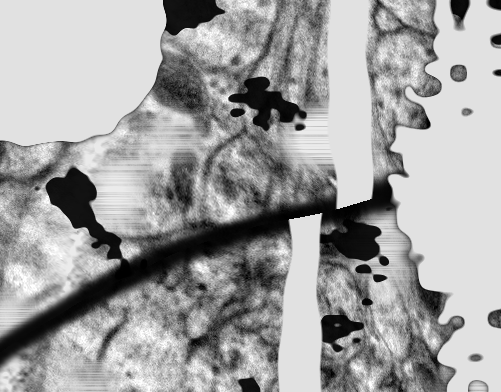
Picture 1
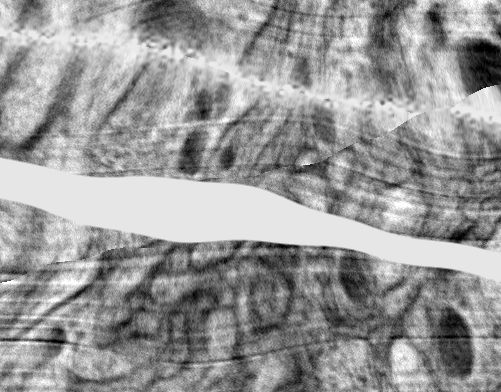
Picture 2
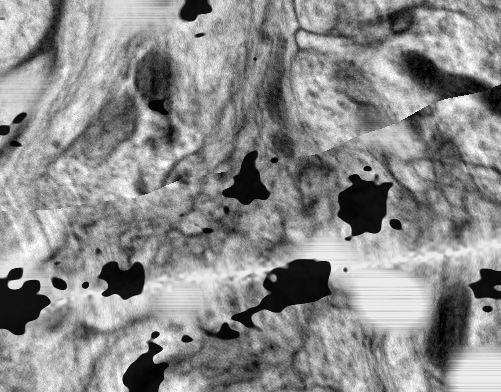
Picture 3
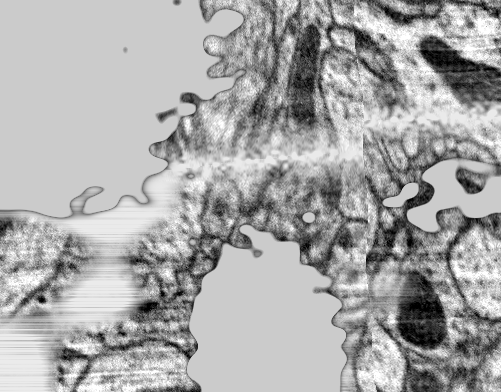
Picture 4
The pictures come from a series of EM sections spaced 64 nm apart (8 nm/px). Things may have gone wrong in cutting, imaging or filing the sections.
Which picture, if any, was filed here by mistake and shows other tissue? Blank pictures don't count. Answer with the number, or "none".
none

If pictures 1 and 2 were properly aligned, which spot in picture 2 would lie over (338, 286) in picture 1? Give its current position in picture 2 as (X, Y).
(359, 356)

